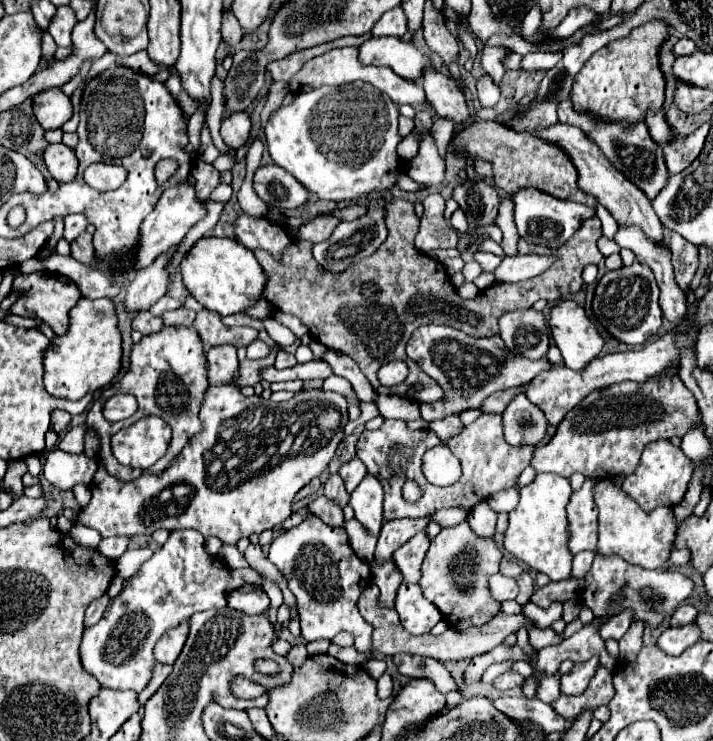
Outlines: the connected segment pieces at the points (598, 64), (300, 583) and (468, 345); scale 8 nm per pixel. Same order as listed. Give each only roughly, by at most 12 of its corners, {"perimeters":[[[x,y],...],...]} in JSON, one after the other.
{"perimeters":[[[662,20],[590,56],[576,112],[640,124],[664,102]],[[310,514],[272,540],[306,642],[349,632],[358,612],[366,564],[344,528]],[[416,328],[406,354],[448,396],[420,404],[426,422],[498,390],[526,386],[552,368],[510,354],[498,334]]]}

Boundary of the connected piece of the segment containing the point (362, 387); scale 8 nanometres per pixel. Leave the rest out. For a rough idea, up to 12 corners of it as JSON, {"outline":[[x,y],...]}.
{"outline":[[326,350],[322,360],[334,374],[346,378],[360,402],[372,402],[378,394],[344,354]]}

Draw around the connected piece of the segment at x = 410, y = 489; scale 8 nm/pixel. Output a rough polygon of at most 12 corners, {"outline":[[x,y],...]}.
{"outline":[[406,480],[402,489],[403,498],[417,502],[422,491],[413,480]]}

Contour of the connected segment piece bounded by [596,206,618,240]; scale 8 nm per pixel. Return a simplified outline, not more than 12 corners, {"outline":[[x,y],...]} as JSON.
{"outline":[[598,206],[596,216],[602,220],[604,236],[612,240],[618,230],[616,220]]}

